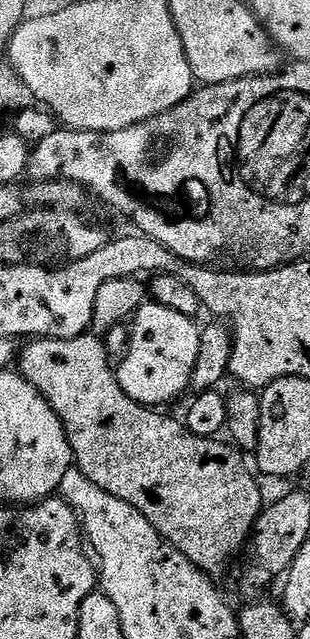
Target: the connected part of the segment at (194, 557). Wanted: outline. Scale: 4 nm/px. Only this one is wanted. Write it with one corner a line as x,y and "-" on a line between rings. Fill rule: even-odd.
88,333
76,339
48,339
46,340
45,346
39,341
31,341
27,345
28,347
25,347
21,355
21,373
46,397
47,404
58,413
59,419
62,421
63,428
67,434
67,440
71,446
74,466
78,471
85,477
89,477
89,481
93,481
93,485
105,489
105,493
113,493
113,497
121,497
121,501
133,505
133,509
137,509
137,513
141,513
145,517
145,521
149,521
149,525
153,525
153,529
157,529
159,536
166,543
174,545
193,566
212,577
218,576
218,571
225,570
230,565
231,558
242,547
244,550
248,546
255,529
255,523
259,520
259,514
263,512
265,506
263,491
259,488
258,481
251,476
250,469
243,464
243,458
245,458
244,452
230,442
224,441
222,438
220,438
221,440
206,439
203,433
196,433
189,430
186,422
179,420
178,423
177,420
163,415
167,413
160,413
158,410
150,407
142,407
140,403
130,399
125,393
125,389
121,389
121,385
117,381
116,372
113,370
113,363
110,363
112,360
109,358
106,342
100,336
98,339
95,333

